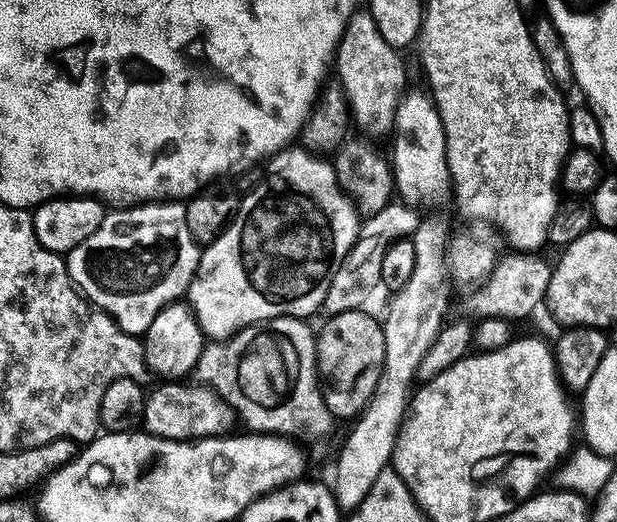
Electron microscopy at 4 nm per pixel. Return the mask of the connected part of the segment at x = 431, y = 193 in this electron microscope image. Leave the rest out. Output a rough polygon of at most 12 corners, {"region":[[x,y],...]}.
{"region":[[404,94],[394,115],[398,198],[448,202],[453,191],[439,109]]}

